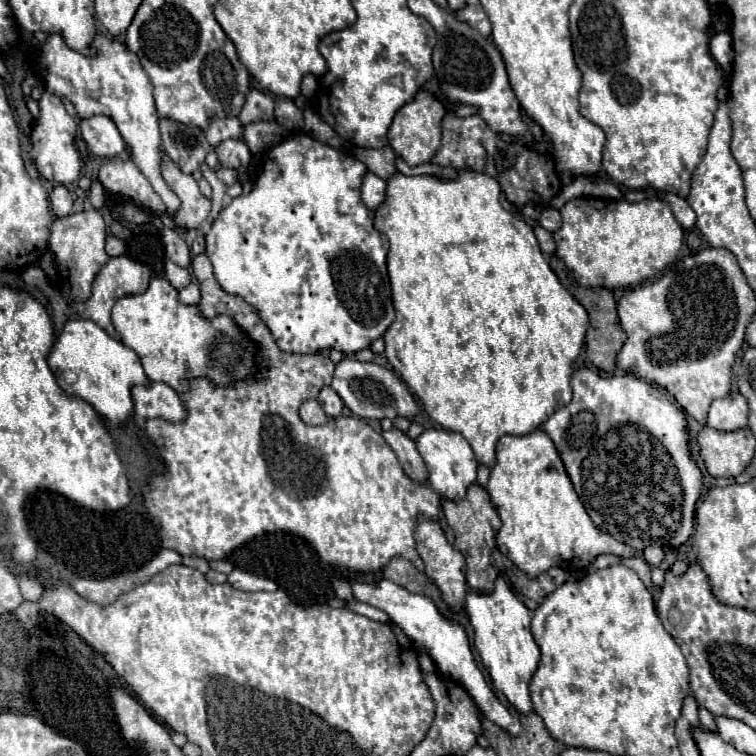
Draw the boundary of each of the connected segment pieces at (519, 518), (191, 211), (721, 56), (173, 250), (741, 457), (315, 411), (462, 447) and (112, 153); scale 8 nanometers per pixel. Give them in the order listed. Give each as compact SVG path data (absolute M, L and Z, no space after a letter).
M535 430L527 436L503 436L497 442L497 462L489 474L485 488L503 522L497 534L497 546L501 554L505 554L513 564L517 564L519 570L531 578L547 572L551 566L559 566L565 572L583 572L599 554L617 554L621 558L633 558L637 554L631 546L617 542L613 536L593 526L577 492L573 490L573 484L553 440L543 430Z
M165 156L165 162L163 162L163 176L165 176L169 188L181 200L181 208L175 214L175 224L185 230L201 228L201 224L207 220L207 216L211 212L211 200L199 192L195 178L191 174L183 174L171 162L169 156Z
M719 32L717 36L711 38L711 54L719 68L725 70L725 74L731 72L731 58L733 58L733 46L731 46L731 36L727 32Z
M163 228L161 232L161 240L165 244L165 256L169 260L173 260L177 266L181 268L189 268L191 266L191 252L189 246L185 244L185 240L171 228Z
M703 426L697 432L699 456L707 472L715 476L737 476L751 462L755 452L755 436L749 428L735 432L719 432Z
M305 400L299 408L299 418L309 426L321 426L327 422L327 416L323 414L317 400Z
M429 428L415 440L415 446L427 468L427 482L425 482L427 488L451 502L463 500L463 494L477 478L477 466L479 466L469 442L461 434L441 428Z
M91 116L87 120L81 120L79 128L87 144L87 150L93 158L115 158L127 148L117 126L107 116Z

